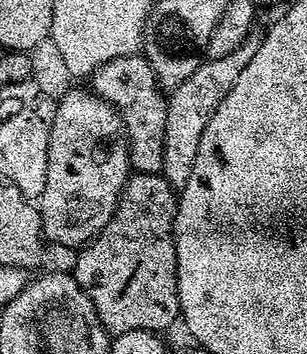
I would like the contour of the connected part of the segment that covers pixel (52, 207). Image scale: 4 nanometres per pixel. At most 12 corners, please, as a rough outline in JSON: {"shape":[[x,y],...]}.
{"shape":[[71,89],[55,106],[44,238],[86,245],[132,172],[105,99]]}

